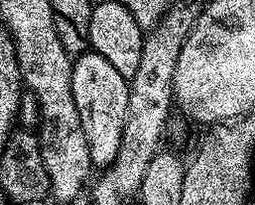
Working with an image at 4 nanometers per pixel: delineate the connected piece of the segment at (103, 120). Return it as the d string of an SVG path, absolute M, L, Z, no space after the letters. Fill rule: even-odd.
M86 51L74 60L71 71L71 95L75 95L75 107L79 107L79 119L83 123L83 135L87 135L87 147L91 151L94 166L110 165L119 155L119 139L123 139L123 123L127 119L129 83L119 75L103 55Z

